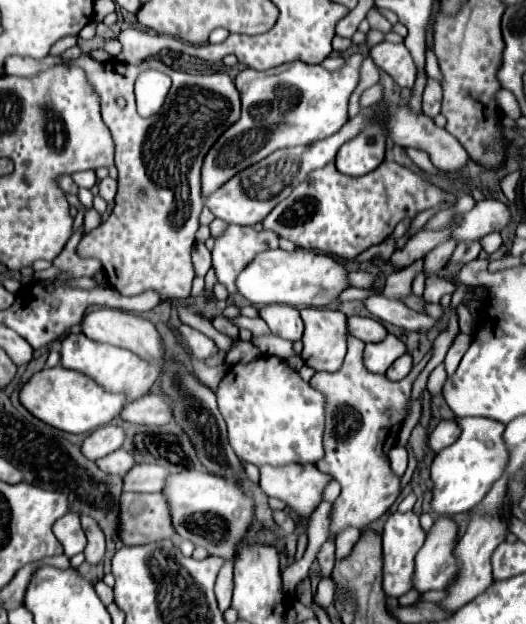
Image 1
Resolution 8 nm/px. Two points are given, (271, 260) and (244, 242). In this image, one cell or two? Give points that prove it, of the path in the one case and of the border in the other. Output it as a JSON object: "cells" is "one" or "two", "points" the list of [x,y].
{"cells":"two","points":[[236,292],[238,273],[241,273],[242,269],[258,253],[280,247]]}

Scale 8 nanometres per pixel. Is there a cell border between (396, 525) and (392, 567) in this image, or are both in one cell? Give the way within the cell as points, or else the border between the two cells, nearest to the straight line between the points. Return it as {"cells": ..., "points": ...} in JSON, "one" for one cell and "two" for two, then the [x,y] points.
{"cells":"one","points":[[408,537],[394,568]]}

